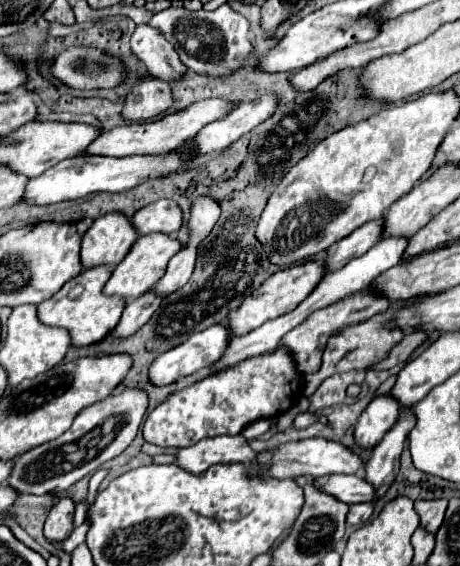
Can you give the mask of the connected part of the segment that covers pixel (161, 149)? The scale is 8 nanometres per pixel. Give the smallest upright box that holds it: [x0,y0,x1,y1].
[84,99,230,157]

